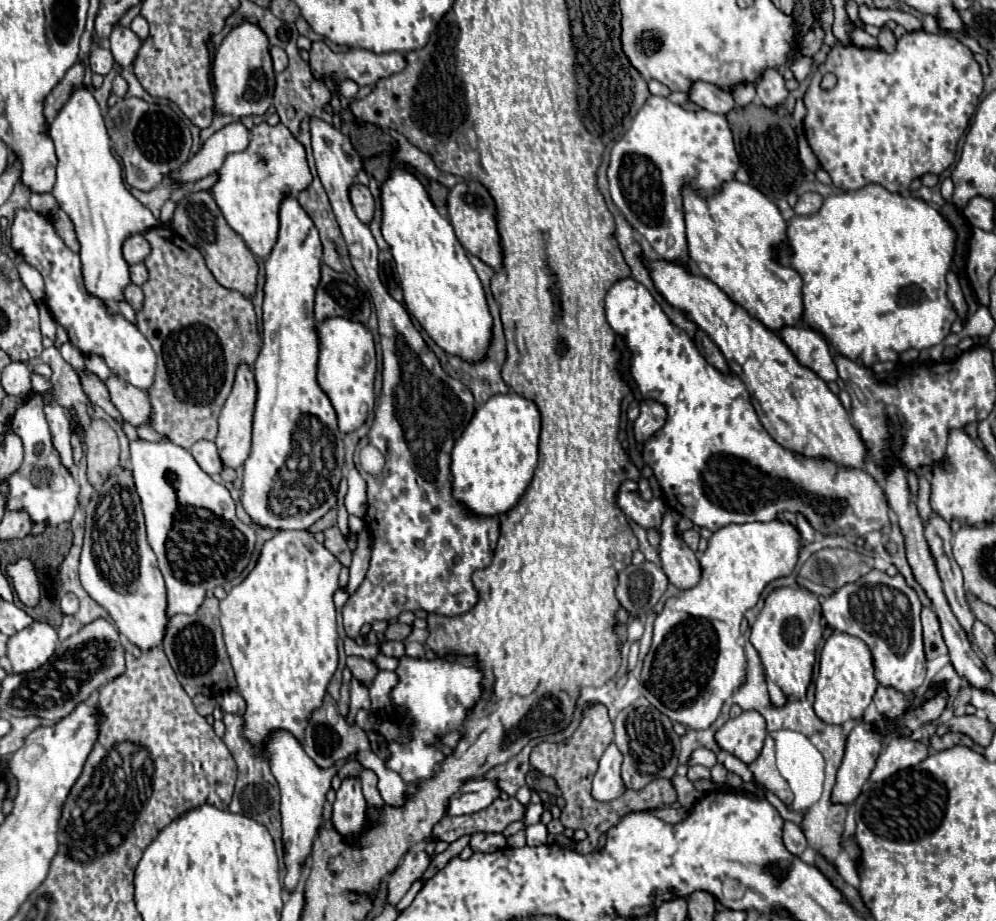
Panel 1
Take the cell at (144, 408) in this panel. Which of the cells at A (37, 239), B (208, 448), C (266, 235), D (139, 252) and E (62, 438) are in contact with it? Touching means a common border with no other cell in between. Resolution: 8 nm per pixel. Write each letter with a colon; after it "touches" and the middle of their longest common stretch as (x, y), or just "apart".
A: touches (129, 383)
B: apart
C: apart
D: apart
E: apart

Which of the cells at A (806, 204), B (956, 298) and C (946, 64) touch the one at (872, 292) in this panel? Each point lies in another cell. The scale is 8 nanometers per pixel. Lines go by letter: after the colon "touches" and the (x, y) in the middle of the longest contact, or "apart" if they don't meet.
A: touches (812, 214)
B: touches (948, 296)
C: touches (880, 185)

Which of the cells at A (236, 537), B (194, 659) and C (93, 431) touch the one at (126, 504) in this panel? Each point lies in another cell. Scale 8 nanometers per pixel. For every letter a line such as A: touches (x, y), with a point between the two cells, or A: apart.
A: touches (148, 542)
B: touches (165, 633)
C: touches (108, 479)

